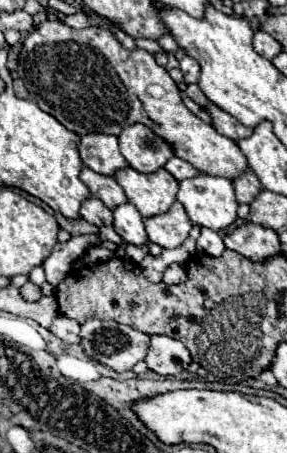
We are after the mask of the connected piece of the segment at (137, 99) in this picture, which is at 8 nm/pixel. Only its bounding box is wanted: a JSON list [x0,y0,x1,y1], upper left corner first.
[19,20,247,180]

